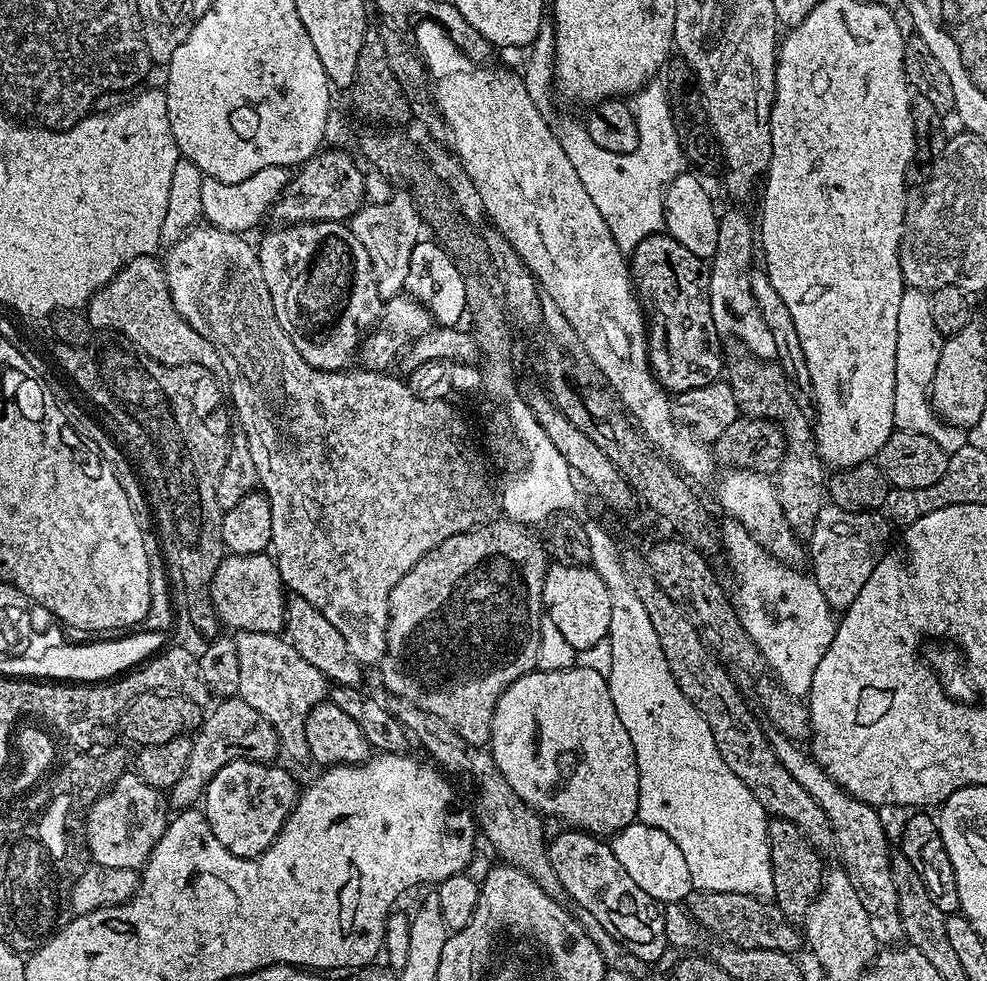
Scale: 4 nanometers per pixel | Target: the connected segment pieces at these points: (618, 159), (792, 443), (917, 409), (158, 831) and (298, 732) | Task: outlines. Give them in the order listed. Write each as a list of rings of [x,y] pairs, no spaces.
[[[649,82],[631,97],[630,107],[634,114],[634,122],[638,126],[638,146],[633,152],[618,154],[610,150],[602,150],[602,146],[594,146],[588,137],[583,123],[576,120],[555,121],[554,131],[562,150],[566,150],[566,158],[570,158],[574,170],[582,186],[586,186],[586,194],[590,194],[590,202],[598,206],[598,214],[610,228],[610,234],[620,251],[630,254],[646,238],[657,235],[665,227],[663,214],[663,198],[667,187],[677,175],[686,168],[684,152],[678,142],[678,134],[674,130],[674,122],[668,105],[668,90],[660,82]]]
[[[735,342],[729,345],[729,348],[728,345],[726,348],[726,383],[730,386],[730,390],[734,390],[737,409],[750,418],[762,418],[774,422],[786,438],[786,454],[782,454],[782,466],[778,466],[778,470],[774,473],[776,493],[778,502],[782,502],[782,514],[786,514],[790,530],[797,538],[807,538],[811,536],[814,522],[826,503],[826,465],[816,449],[813,421],[806,414],[802,414],[798,402],[794,402],[792,384],[776,360],[758,358],[750,350]]]
[[[908,288],[902,294],[902,302],[898,306],[898,350],[894,370],[894,422],[899,431],[926,434],[926,438],[934,438],[934,442],[938,442],[938,446],[942,446],[942,450],[951,454],[957,452],[966,443],[966,432],[963,428],[955,428],[953,425],[944,423],[932,407],[929,392],[932,388],[935,366],[938,364],[941,343],[940,332],[934,326],[934,314],[929,293],[922,292],[918,288]]]
[[[135,771],[123,772],[108,791],[103,792],[88,808],[84,829],[88,839],[88,854],[93,864],[115,868],[143,869],[154,846],[168,827],[169,813],[164,813],[165,801]]]
[[[242,632],[235,637],[238,646],[239,699],[245,700],[262,718],[276,727],[280,751],[298,763],[309,763],[310,746],[306,746],[306,714],[330,692],[329,681],[306,658],[294,650],[287,639],[271,632]]]

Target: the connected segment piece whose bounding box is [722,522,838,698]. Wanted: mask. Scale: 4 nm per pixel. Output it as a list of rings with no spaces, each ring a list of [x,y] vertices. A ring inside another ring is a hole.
[[[728,522],[728,525],[726,525],[725,528],[723,525],[722,536],[726,541],[726,548],[728,544],[728,564],[734,571],[736,571],[736,596],[734,592],[736,613],[740,615],[740,620],[748,620],[748,633],[750,634],[750,638],[756,643],[758,650],[762,650],[762,654],[766,658],[766,662],[768,663],[772,675],[780,681],[780,685],[794,697],[807,697],[810,686],[814,682],[814,670],[818,670],[818,662],[822,662],[822,658],[828,654],[828,647],[836,633],[838,620],[834,615],[834,609],[828,605],[826,598],[822,598],[822,590],[818,590],[816,581],[812,579],[811,575],[804,573],[803,576],[802,573],[795,572],[797,570],[795,567],[785,564],[783,560],[775,560],[772,555],[768,553],[738,522]]]

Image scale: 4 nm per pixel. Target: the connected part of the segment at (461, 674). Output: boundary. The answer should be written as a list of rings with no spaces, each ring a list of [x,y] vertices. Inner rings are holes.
[[[496,518],[479,528],[472,528],[462,534],[454,534],[446,538],[446,542],[439,544],[430,554],[426,554],[411,570],[398,582],[390,594],[388,603],[388,651],[386,658],[381,660],[379,671],[388,672],[388,684],[395,695],[410,701],[414,706],[424,708],[430,714],[438,714],[448,724],[456,726],[456,732],[466,738],[466,742],[487,745],[492,738],[492,719],[496,713],[496,703],[500,695],[505,692],[519,676],[525,676],[536,668],[536,655],[540,645],[540,625],[542,623],[543,580],[550,565],[550,556],[546,551],[546,544],[525,525],[516,524],[505,518]]]

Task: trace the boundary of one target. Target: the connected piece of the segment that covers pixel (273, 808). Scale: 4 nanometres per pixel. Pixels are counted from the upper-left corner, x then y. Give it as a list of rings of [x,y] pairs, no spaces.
[[[235,760],[222,766],[204,789],[202,811],[210,830],[214,830],[214,838],[218,838],[230,854],[249,858],[261,856],[292,813],[298,799],[296,780],[278,765],[276,762]]]

